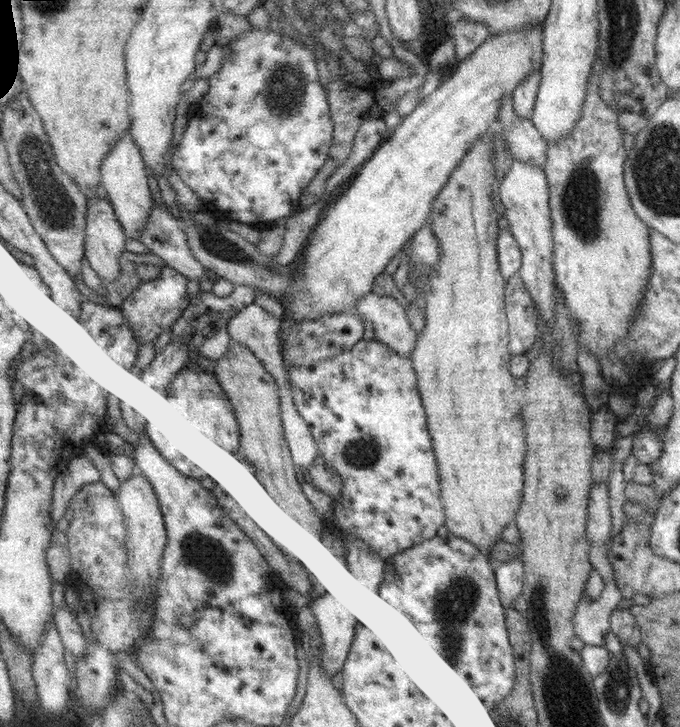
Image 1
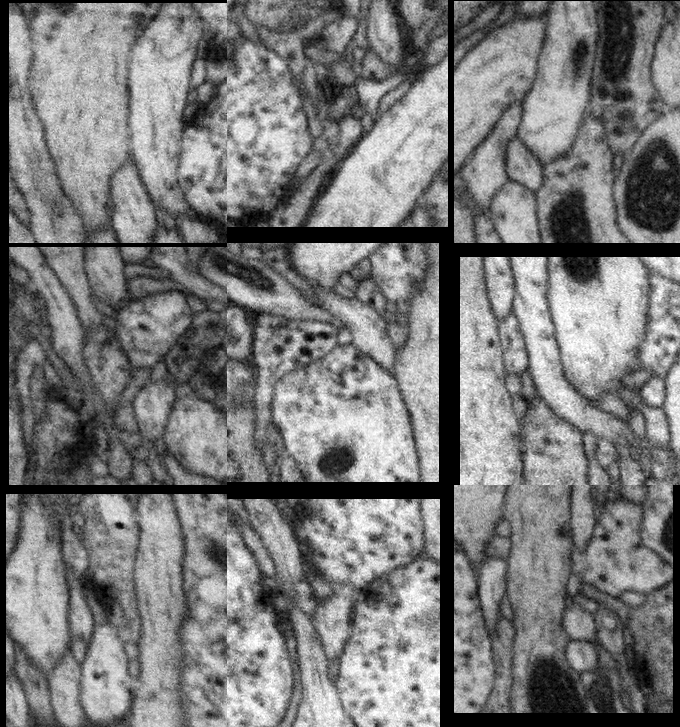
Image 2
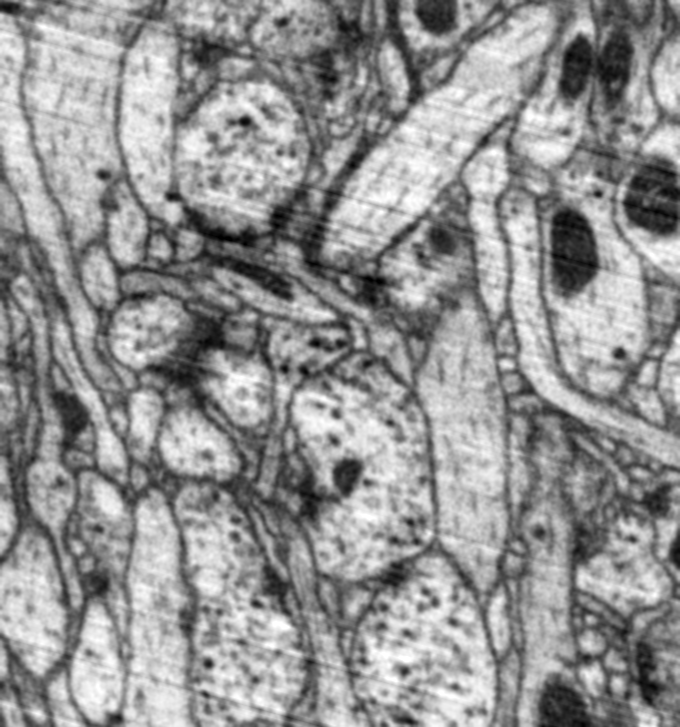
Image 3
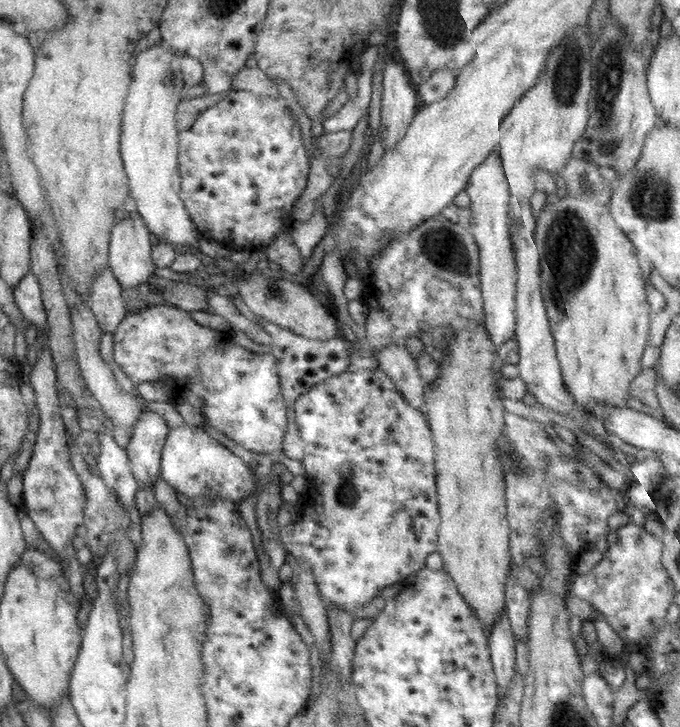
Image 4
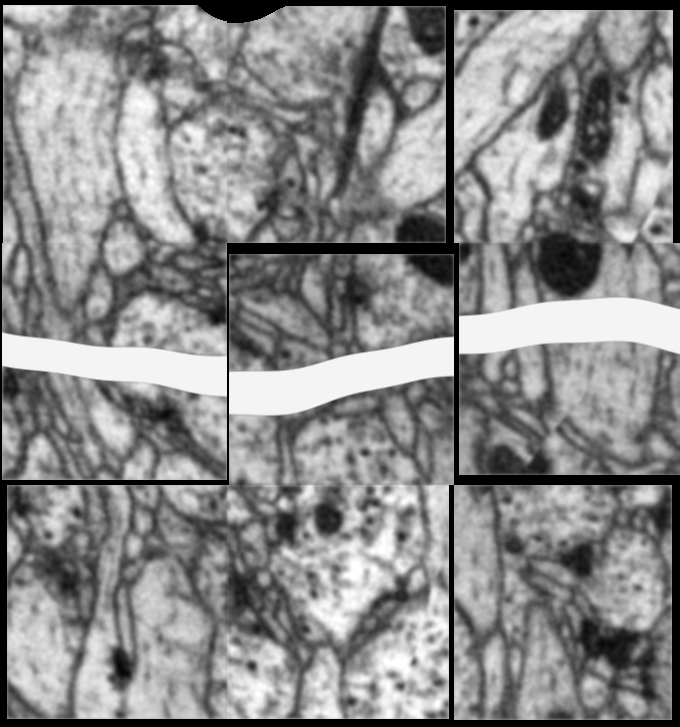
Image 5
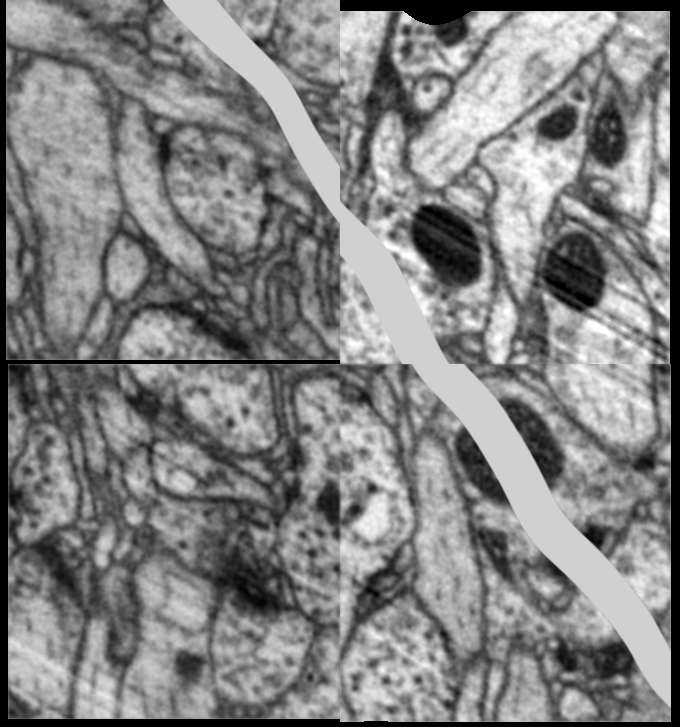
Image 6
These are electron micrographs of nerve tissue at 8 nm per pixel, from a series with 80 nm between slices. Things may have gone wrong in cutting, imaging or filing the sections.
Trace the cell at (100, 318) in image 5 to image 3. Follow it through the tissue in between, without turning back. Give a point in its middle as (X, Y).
(98, 276)

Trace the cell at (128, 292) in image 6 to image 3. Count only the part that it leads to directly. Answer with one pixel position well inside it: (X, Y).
(127, 232)

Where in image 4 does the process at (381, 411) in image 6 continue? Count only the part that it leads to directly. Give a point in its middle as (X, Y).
(399, 364)

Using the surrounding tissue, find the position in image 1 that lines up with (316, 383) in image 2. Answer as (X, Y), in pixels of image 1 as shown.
(338, 380)

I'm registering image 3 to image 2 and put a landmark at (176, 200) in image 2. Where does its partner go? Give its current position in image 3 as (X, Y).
(167, 197)

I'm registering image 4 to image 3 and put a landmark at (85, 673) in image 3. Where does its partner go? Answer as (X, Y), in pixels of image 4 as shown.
(89, 682)

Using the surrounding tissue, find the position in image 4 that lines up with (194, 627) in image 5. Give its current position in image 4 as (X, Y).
(196, 615)

